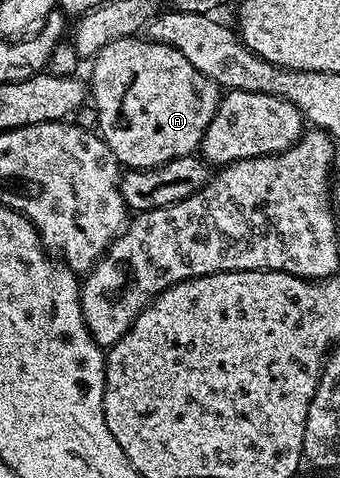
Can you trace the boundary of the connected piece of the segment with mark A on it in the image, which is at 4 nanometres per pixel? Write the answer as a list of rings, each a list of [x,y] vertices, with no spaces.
[[[145,36],[120,38],[100,50],[91,66],[93,75],[87,78],[87,86],[91,91],[91,106],[93,102],[97,109],[96,129],[122,167],[155,168],[193,154],[200,147],[203,132],[207,132],[207,124],[211,124],[211,116],[215,116],[221,102],[222,91],[210,78],[203,76],[183,52]]]

